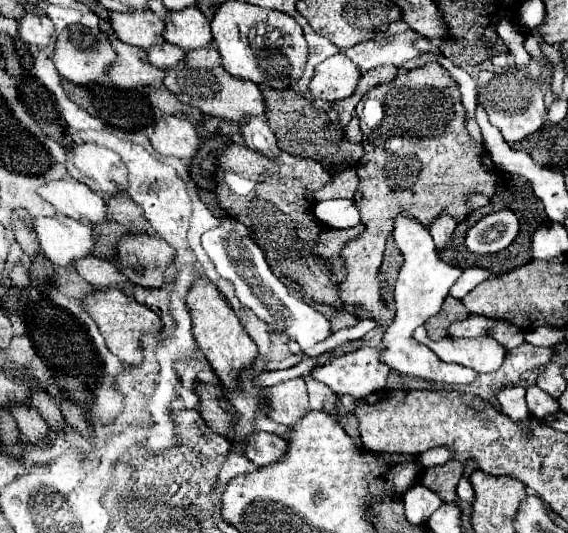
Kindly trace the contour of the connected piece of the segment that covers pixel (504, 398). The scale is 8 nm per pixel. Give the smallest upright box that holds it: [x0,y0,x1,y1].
[498,385,530,427]

